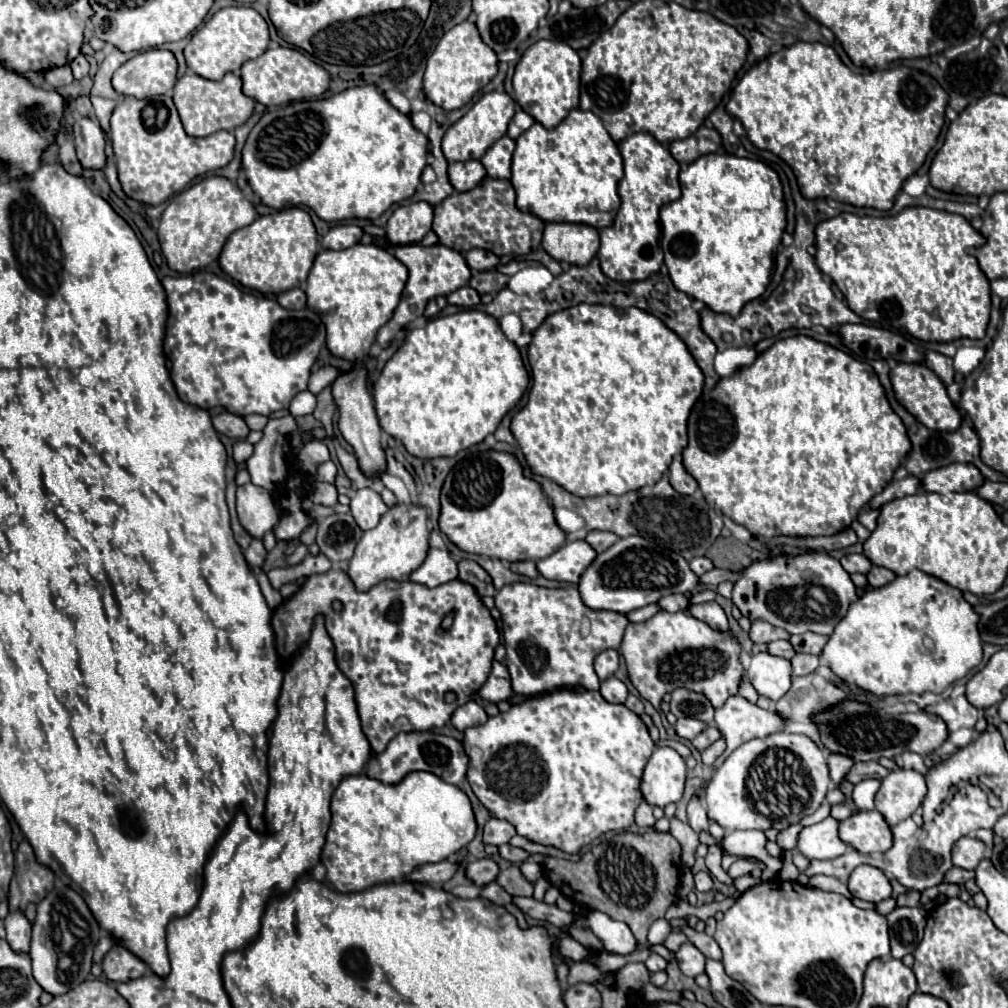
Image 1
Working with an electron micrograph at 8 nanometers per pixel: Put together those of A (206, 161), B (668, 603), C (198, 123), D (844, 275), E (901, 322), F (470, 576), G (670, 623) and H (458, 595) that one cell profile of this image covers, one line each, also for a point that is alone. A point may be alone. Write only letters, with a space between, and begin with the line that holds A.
A
B
C
D E
F
G
H

